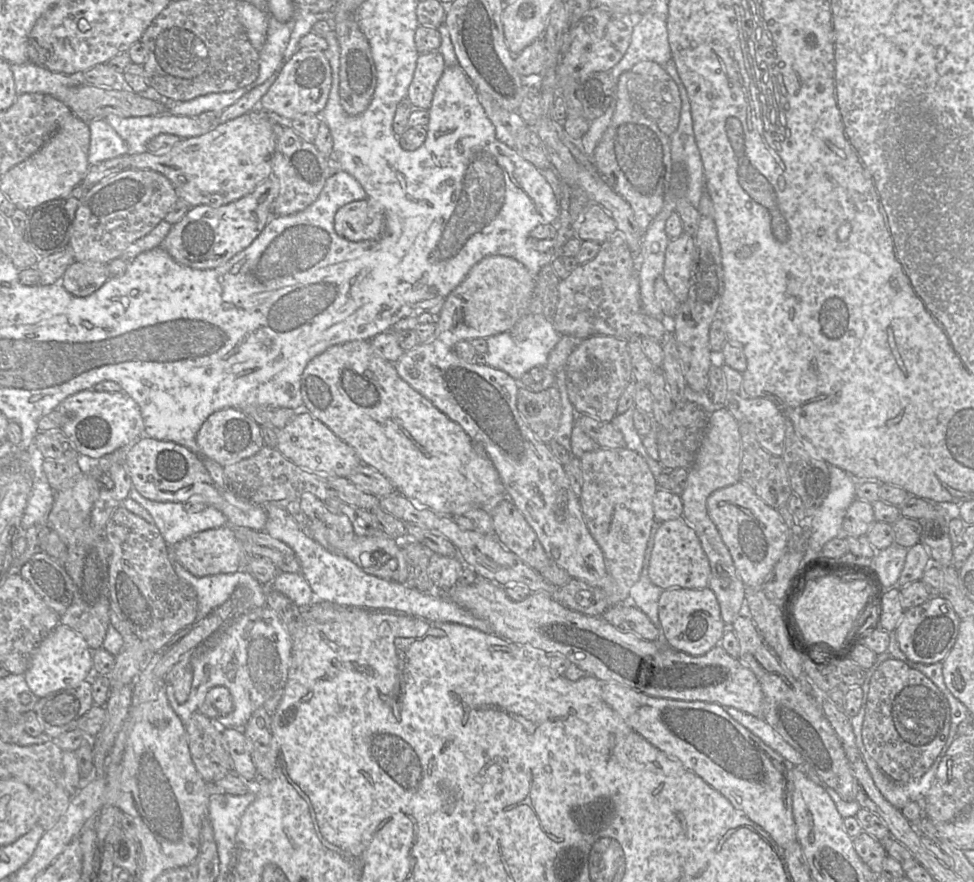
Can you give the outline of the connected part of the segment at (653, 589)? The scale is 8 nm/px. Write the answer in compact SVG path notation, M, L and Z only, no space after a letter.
M655 520L645 553L643 569L639 580L630 589L628 602L631 602L634 606L644 612L654 626L659 629L661 634L658 616L658 599L663 589L653 584L648 577L648 564L653 548L654 535L660 523L661 522L656 522Z

